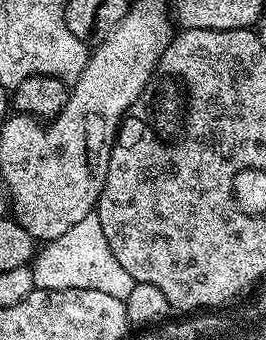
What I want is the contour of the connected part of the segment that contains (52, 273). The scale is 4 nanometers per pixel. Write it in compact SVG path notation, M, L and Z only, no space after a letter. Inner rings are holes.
M98 213L88 214L70 231L53 242L46 243L33 264L33 285L40 290L66 290L67 288L92 288L116 299L125 300L136 286L133 274L127 272L113 252L109 237L103 232Z

